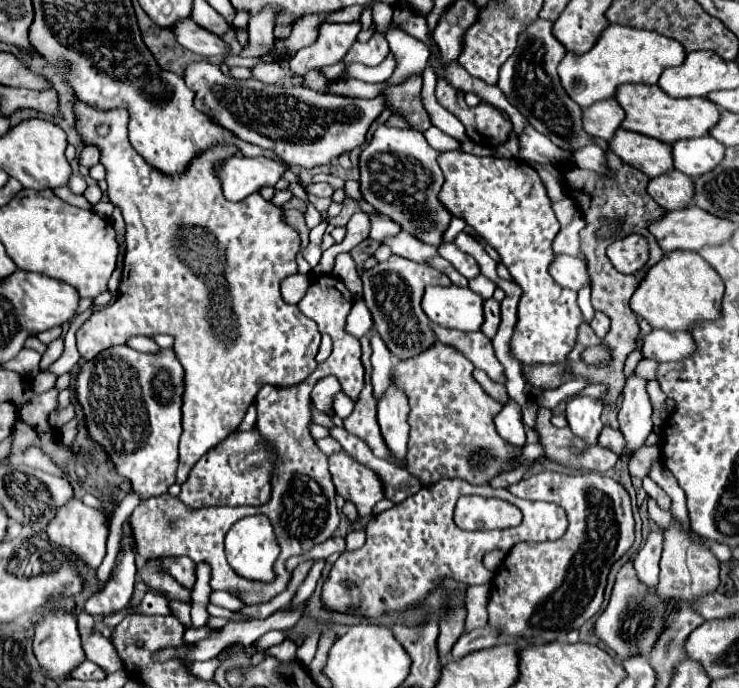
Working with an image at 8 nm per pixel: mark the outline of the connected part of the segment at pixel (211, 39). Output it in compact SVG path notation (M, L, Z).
M183 20L175 26L175 36L181 46L199 54L199 56L227 56L229 46L215 34L197 26L193 20Z

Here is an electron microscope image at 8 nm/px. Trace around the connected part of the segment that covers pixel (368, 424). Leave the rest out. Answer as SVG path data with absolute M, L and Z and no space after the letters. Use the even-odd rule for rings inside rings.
M363 336L361 340L361 362L365 366L365 388L361 390L361 396L355 404L355 410L349 418L345 418L345 430L359 436L361 440L367 442L367 446L371 448L371 452L377 456L377 458L383 458L383 460L391 460L391 452L389 448L385 448L385 442L381 438L381 430L379 430L379 424L377 421L377 400L373 398L373 386L371 386L371 344L369 344L369 338Z

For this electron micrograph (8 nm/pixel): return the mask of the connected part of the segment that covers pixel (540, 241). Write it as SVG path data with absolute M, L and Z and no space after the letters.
M463 150L443 152L439 166L445 174L445 184L439 192L445 208L453 216L465 218L497 250L513 282L523 288L517 314L519 322L511 340L513 354L521 366L565 362L575 346L583 316L577 306L577 294L553 282L547 270L553 260L551 244L561 224L555 218L539 174L531 164L517 158L479 158Z

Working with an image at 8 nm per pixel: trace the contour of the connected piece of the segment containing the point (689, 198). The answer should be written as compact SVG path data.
M669 170L649 182L647 190L665 212L681 210L693 204L693 180L677 170Z

